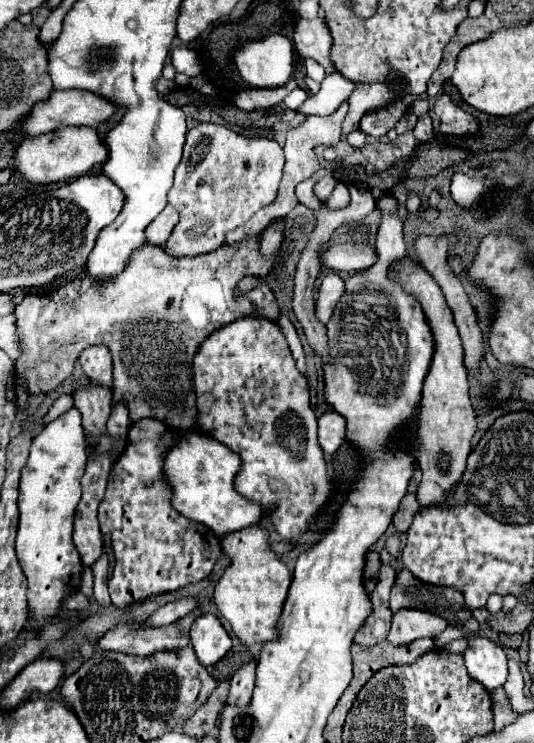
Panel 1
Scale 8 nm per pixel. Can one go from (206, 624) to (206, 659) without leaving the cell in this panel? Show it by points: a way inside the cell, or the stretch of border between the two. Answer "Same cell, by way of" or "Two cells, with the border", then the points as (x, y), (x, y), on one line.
Same cell, by way of (207, 642)

